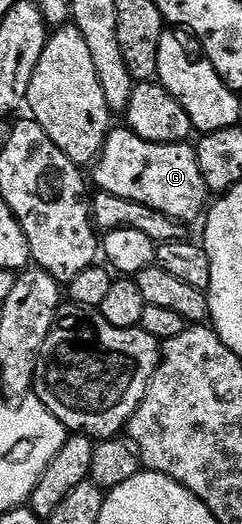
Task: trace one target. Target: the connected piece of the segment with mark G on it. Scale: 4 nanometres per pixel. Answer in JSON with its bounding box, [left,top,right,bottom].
[91,127,206,223]

